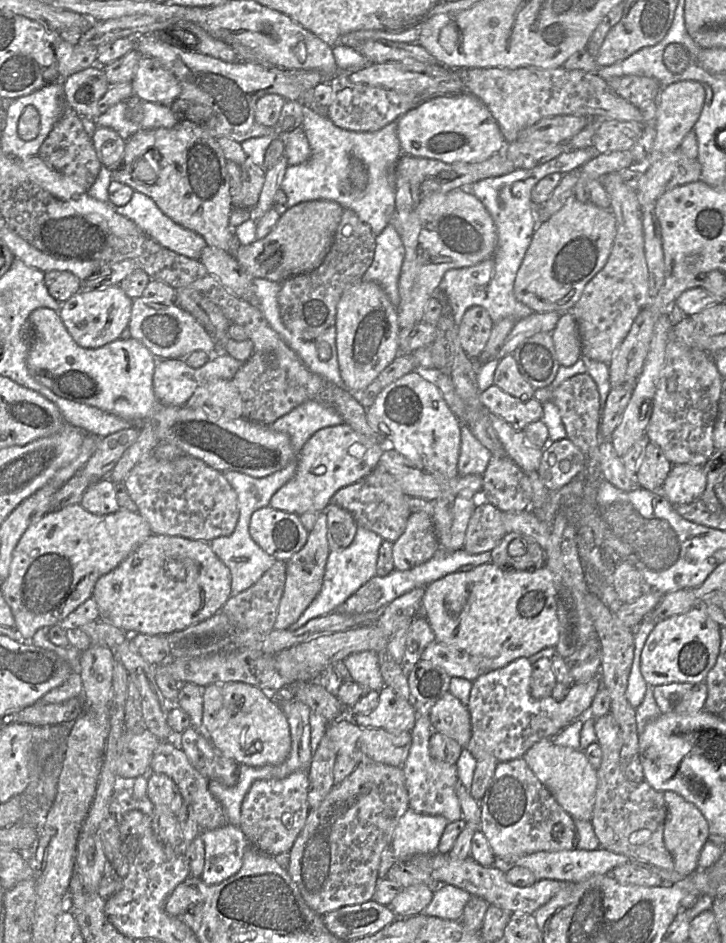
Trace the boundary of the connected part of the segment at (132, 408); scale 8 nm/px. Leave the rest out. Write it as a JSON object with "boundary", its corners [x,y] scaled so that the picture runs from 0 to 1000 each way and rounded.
{"boundary":[[[67,327],[47,329],[40,340],[47,350],[37,379],[40,396],[52,406],[69,413],[79,420],[135,433],[178,446],[205,448],[213,451],[220,470],[241,472],[255,483],[271,486],[303,501],[326,499],[360,507],[387,498],[402,488],[404,477],[398,462],[394,459],[372,455],[369,451],[347,448],[335,442],[326,444],[295,443],[278,435],[258,433],[253,429],[230,431],[219,426],[211,413],[215,381],[191,362],[178,357],[161,359],[138,369],[118,370],[110,368],[101,361],[83,335]]]}

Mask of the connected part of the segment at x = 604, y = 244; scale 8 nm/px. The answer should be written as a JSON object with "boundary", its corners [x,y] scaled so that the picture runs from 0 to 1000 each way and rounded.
{"boundary":[[[792,208],[753,234],[741,238],[708,299],[711,317],[734,331],[785,331],[809,300],[832,283],[848,249],[848,233],[840,221],[802,215]]]}

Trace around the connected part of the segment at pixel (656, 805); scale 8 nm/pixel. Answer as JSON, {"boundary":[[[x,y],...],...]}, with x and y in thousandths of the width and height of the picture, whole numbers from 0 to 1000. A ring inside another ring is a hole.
{"boundary":[[[842,756],[821,761],[818,773],[829,795],[829,807],[822,815],[824,830],[814,872],[826,897],[875,913],[927,924],[928,913],[913,888],[919,863],[913,840],[904,839],[890,828],[871,831],[862,826],[854,808],[857,778]]]}

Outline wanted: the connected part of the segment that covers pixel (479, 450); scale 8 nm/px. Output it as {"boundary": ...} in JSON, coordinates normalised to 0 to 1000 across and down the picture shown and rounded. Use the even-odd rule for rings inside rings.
{"boundary":[[[635,450],[634,480],[629,490],[631,504],[664,504],[678,480],[649,459],[643,451]]]}

